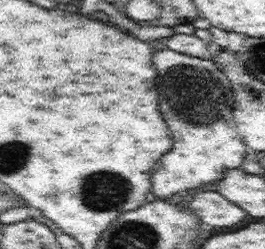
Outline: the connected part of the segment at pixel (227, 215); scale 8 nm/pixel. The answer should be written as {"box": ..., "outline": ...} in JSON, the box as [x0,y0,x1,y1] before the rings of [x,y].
{"box":[190,191,247,227],"outline":[[[217,191],[196,193],[190,207],[202,225],[211,225],[211,227],[233,227],[245,221],[247,217],[247,213],[239,205],[229,203]]]}

